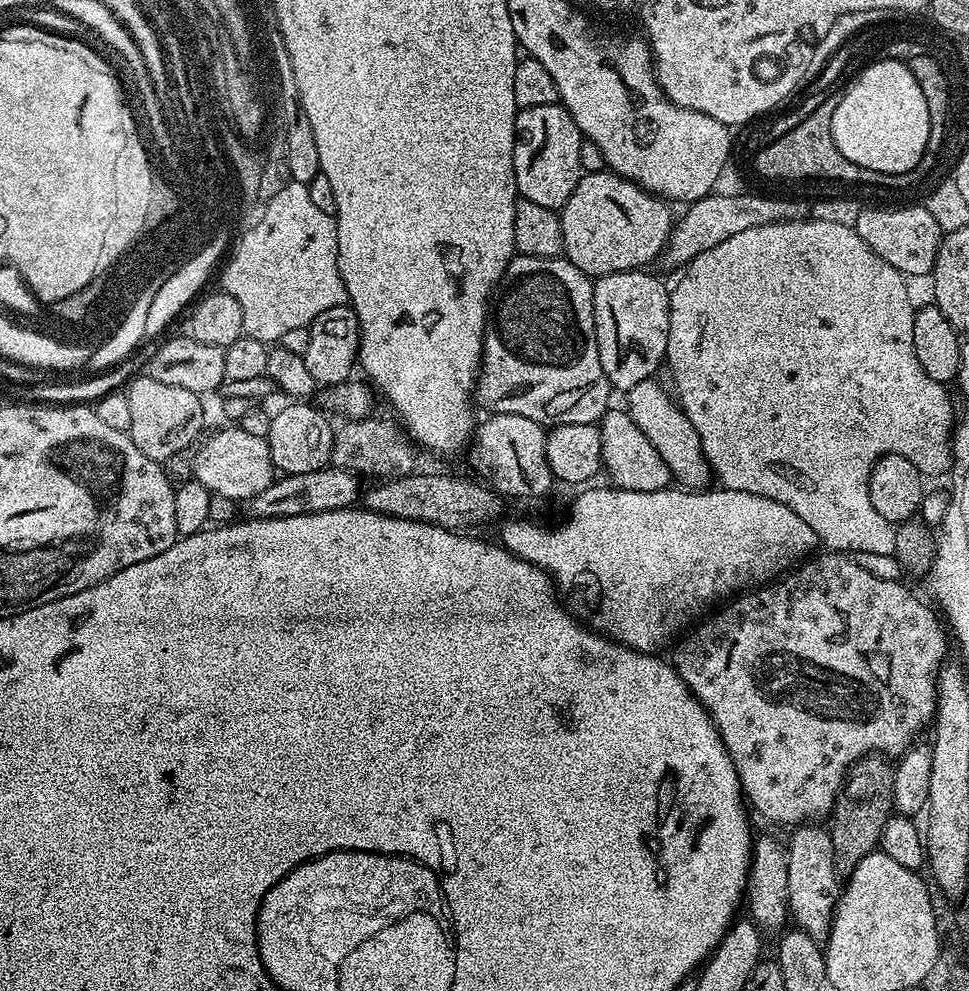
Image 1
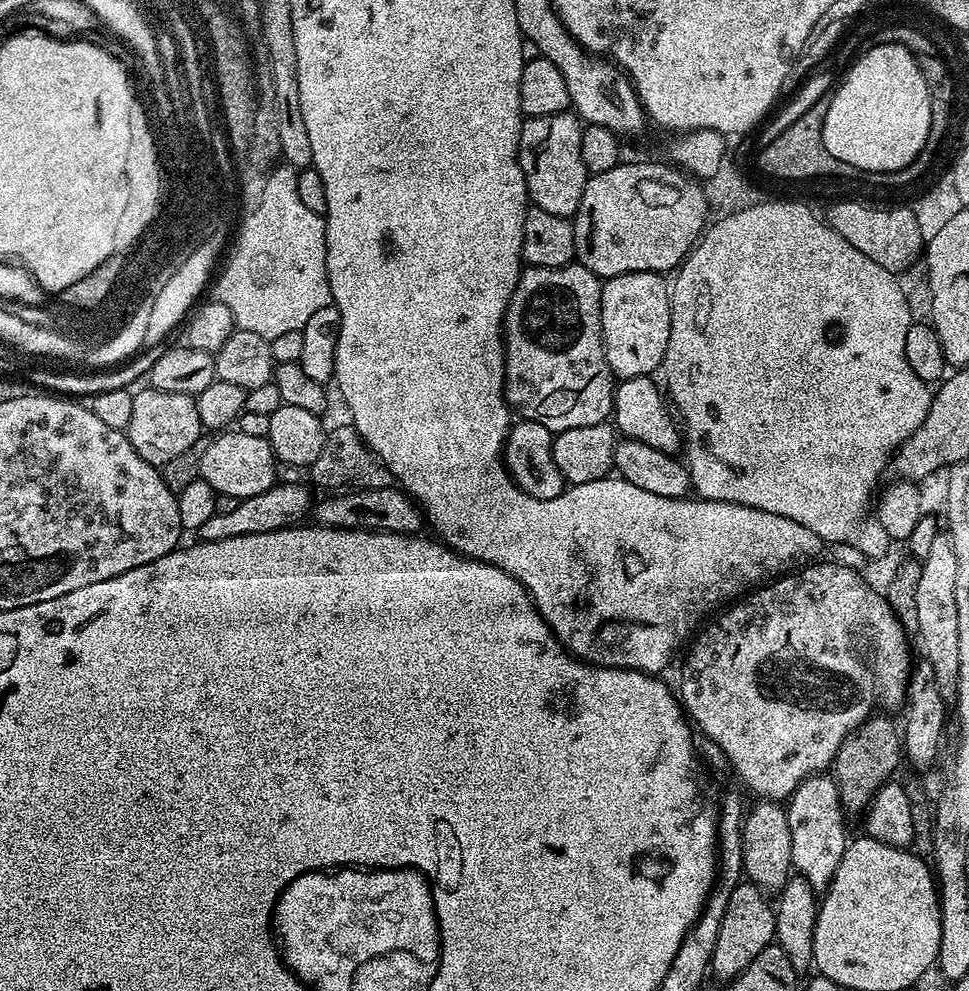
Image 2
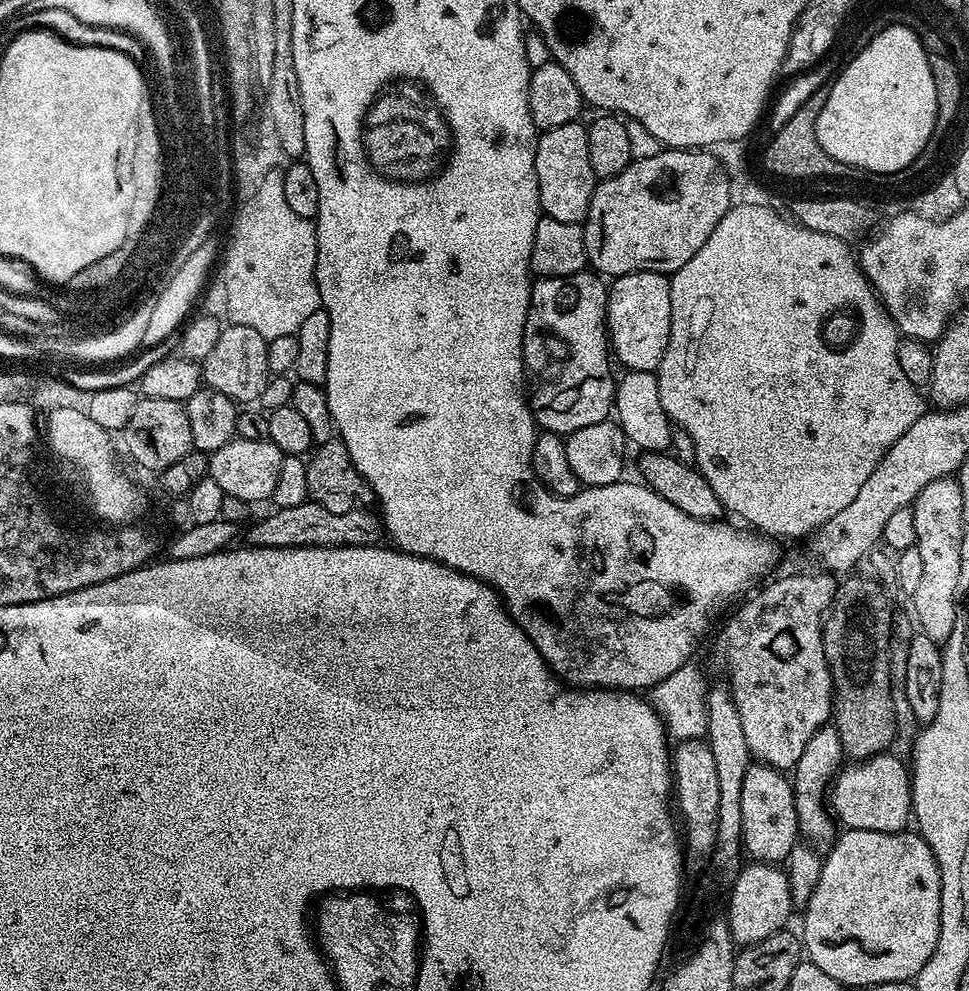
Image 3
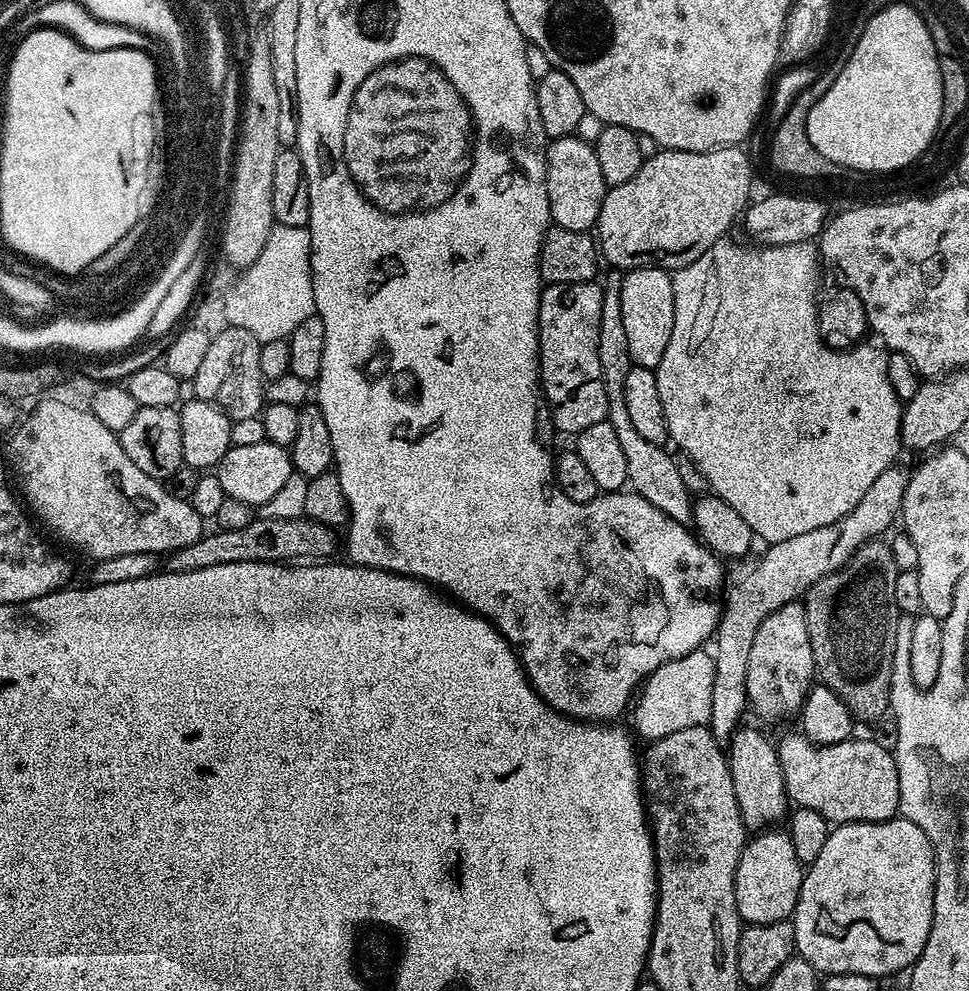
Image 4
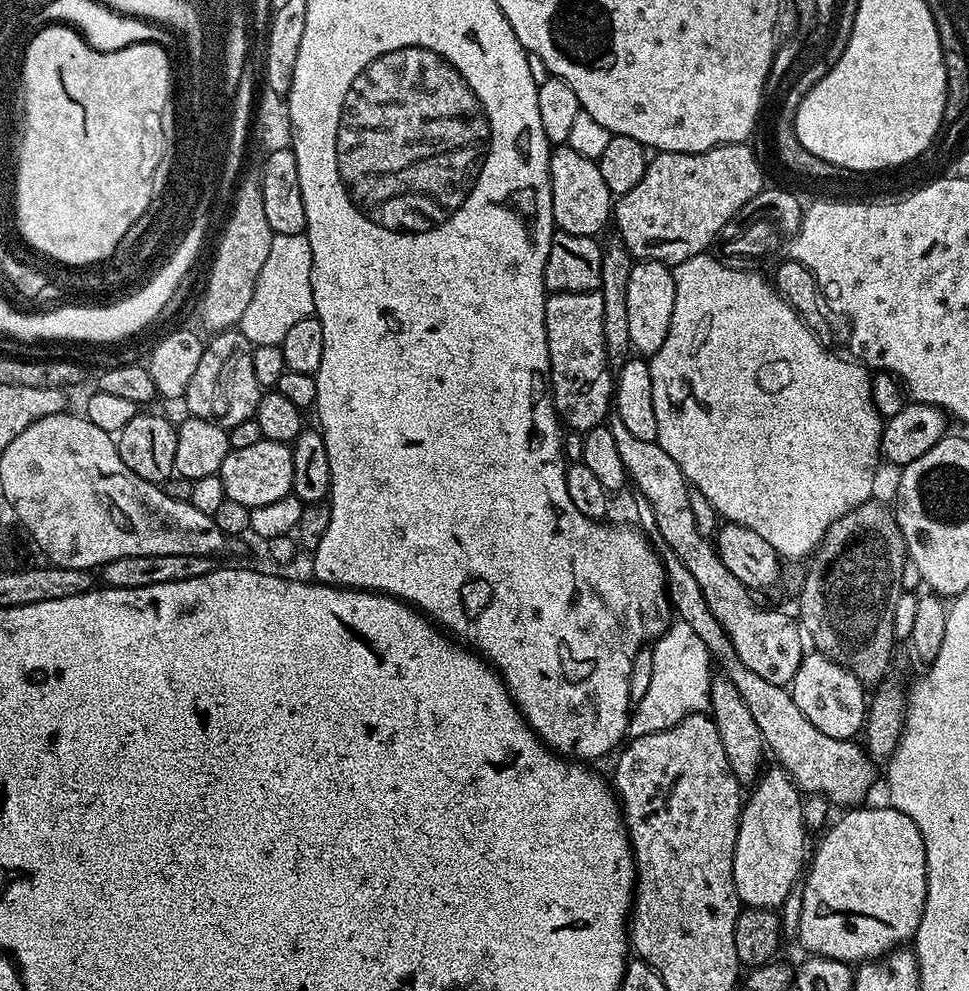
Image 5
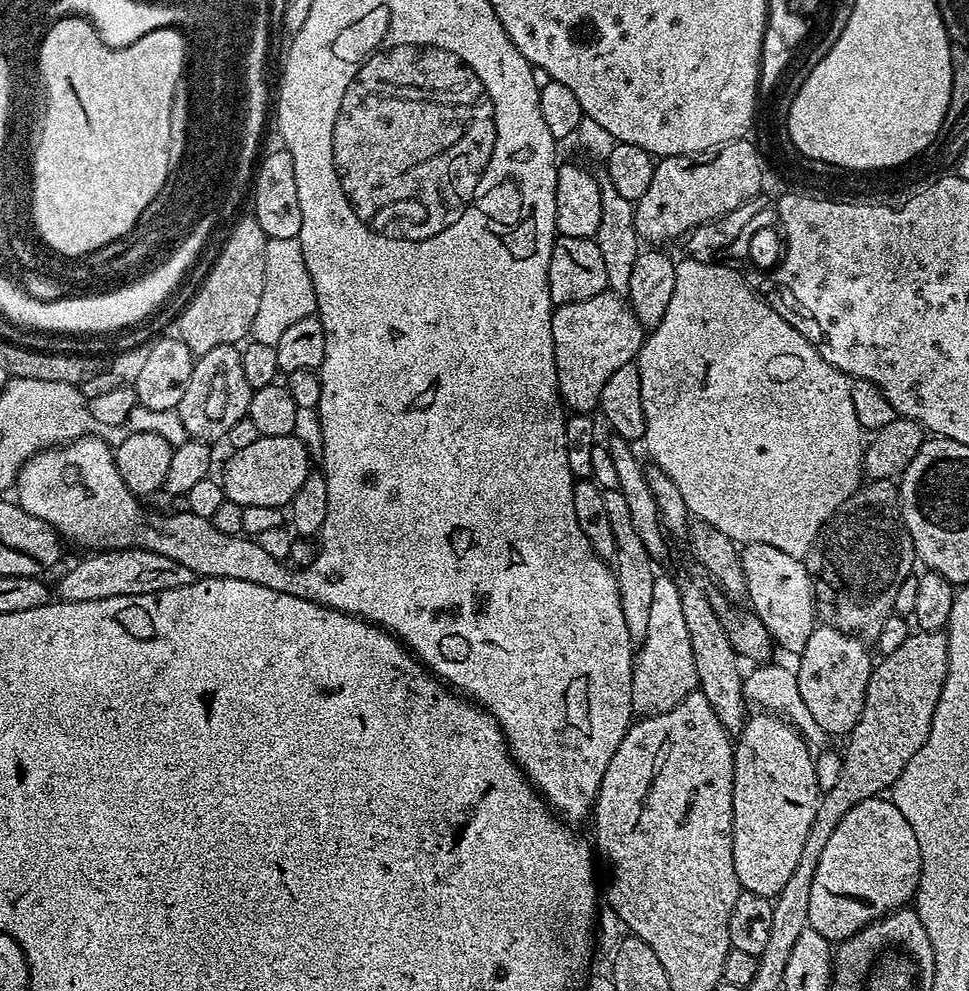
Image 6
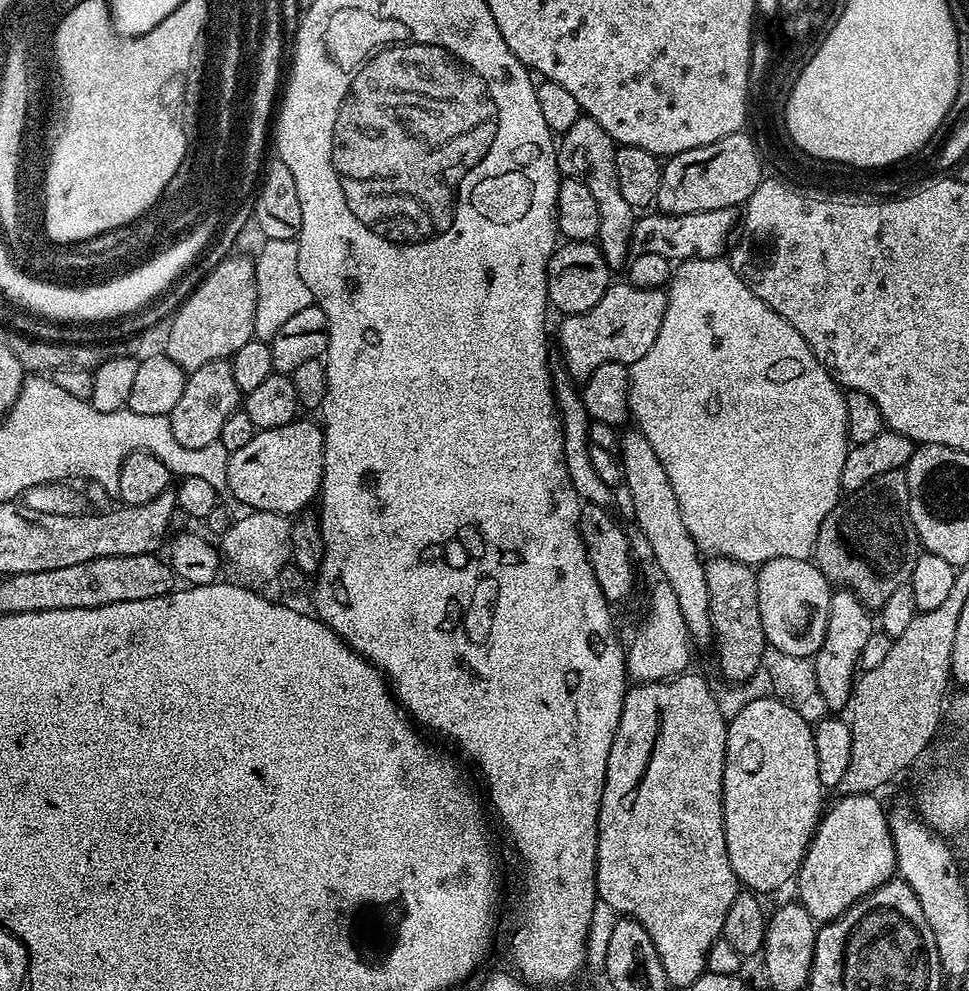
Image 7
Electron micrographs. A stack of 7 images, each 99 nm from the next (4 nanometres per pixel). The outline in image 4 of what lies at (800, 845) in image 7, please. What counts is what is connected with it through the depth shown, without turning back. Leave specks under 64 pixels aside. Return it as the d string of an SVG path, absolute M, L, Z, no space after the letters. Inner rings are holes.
M760 830L747 841L736 871L736 901L738 914L745 925L769 924L791 917L796 909L805 865L794 852L794 843L787 831Z

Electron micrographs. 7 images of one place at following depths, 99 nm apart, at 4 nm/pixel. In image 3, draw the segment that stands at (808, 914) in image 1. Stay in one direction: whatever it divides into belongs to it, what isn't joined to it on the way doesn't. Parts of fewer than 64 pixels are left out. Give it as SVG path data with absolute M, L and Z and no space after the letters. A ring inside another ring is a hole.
M825 726L816 731L814 738L810 738L810 742L806 742L806 750L802 750L802 758L798 758L796 763L791 782L792 792L796 796L798 826L801 837L812 846L831 845L837 835L838 828L834 823L826 793L836 773L840 771L844 759L844 747L840 741L840 733L835 727Z

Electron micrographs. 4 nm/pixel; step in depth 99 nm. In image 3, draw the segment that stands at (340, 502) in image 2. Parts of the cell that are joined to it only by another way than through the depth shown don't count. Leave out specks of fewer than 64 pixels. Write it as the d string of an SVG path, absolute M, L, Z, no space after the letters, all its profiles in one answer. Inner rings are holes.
M316 503L292 504L264 516L248 532L247 543L254 548L301 548L302 546L366 546L385 535L384 525L375 511L354 507L348 513L335 513Z

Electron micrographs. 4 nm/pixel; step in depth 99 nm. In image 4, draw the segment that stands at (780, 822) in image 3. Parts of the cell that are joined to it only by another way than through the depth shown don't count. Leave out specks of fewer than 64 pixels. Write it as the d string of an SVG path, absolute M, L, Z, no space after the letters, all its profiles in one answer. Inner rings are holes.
M741 726L733 734L726 748L730 778L734 782L734 798L738 798L738 810L748 830L768 830L780 819L789 815L790 801L782 766L779 764L777 745L768 741L756 728Z

